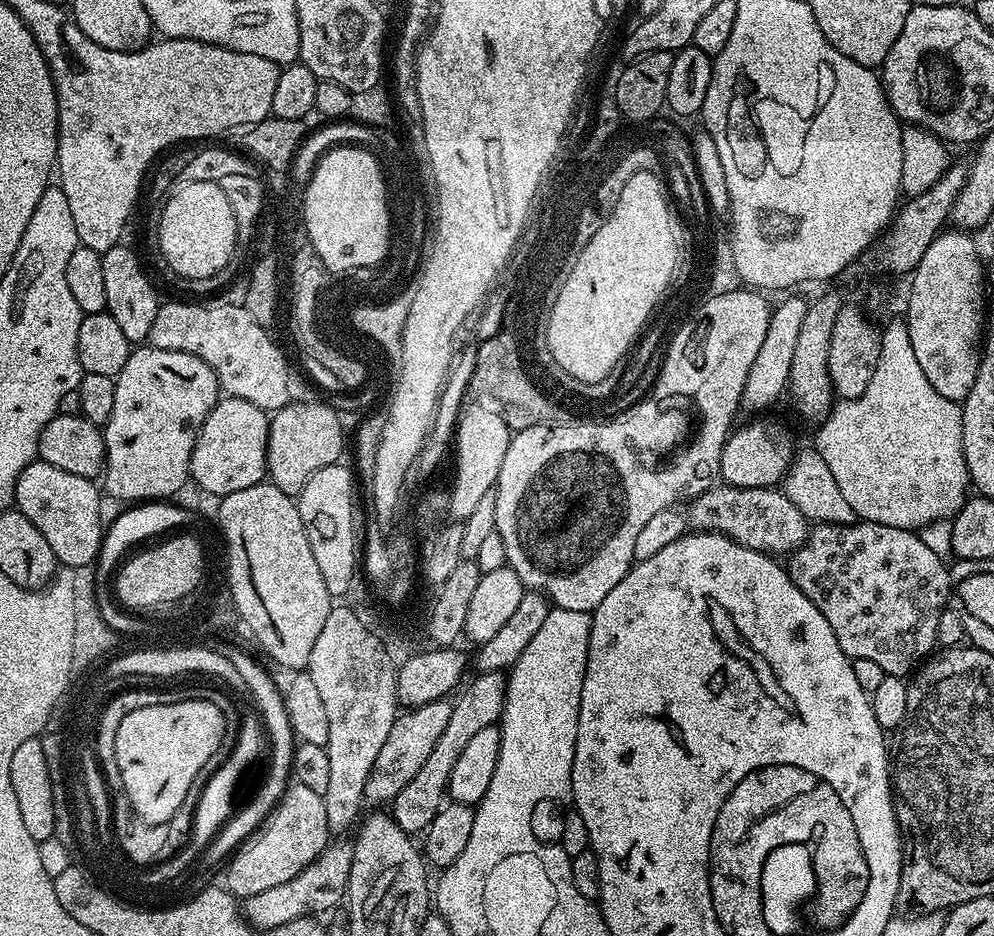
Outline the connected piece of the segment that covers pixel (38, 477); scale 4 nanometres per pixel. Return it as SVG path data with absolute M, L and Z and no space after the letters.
M37 458L26 465L16 479L14 504L38 526L63 567L65 564L68 570L84 570L92 559L99 557L100 542L106 531L105 521L100 521L100 496L101 489L93 481L58 470L58 466L50 466L50 462Z

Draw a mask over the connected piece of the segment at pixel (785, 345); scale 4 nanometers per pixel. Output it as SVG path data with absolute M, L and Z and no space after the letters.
M788 294L784 301L778 303L772 309L772 317L770 318L770 326L766 326L766 338L762 342L762 347L758 349L758 355L754 357L754 366L750 366L750 374L746 374L746 384L742 386L742 396L740 398L740 407L744 412L756 412L752 414L764 414L768 407L779 398L785 395L788 387L788 379L790 378L790 362L794 362L794 349L798 343L798 333L802 327L802 321L806 319L806 310L809 306L807 299L803 300L800 296L792 296L796 294Z

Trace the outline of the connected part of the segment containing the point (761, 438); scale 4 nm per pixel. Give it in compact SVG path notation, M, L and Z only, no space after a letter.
M756 418L745 428L737 427L729 435L720 459L720 476L723 483L739 488L770 488L779 485L792 465L794 447L792 436L780 424L768 418Z

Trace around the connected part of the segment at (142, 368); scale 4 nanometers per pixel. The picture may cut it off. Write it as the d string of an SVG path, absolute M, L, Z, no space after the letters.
M140 346L114 379L114 411L102 426L103 491L116 500L128 500L124 502L175 497L172 495L189 483L196 435L222 396L214 370L194 354Z

